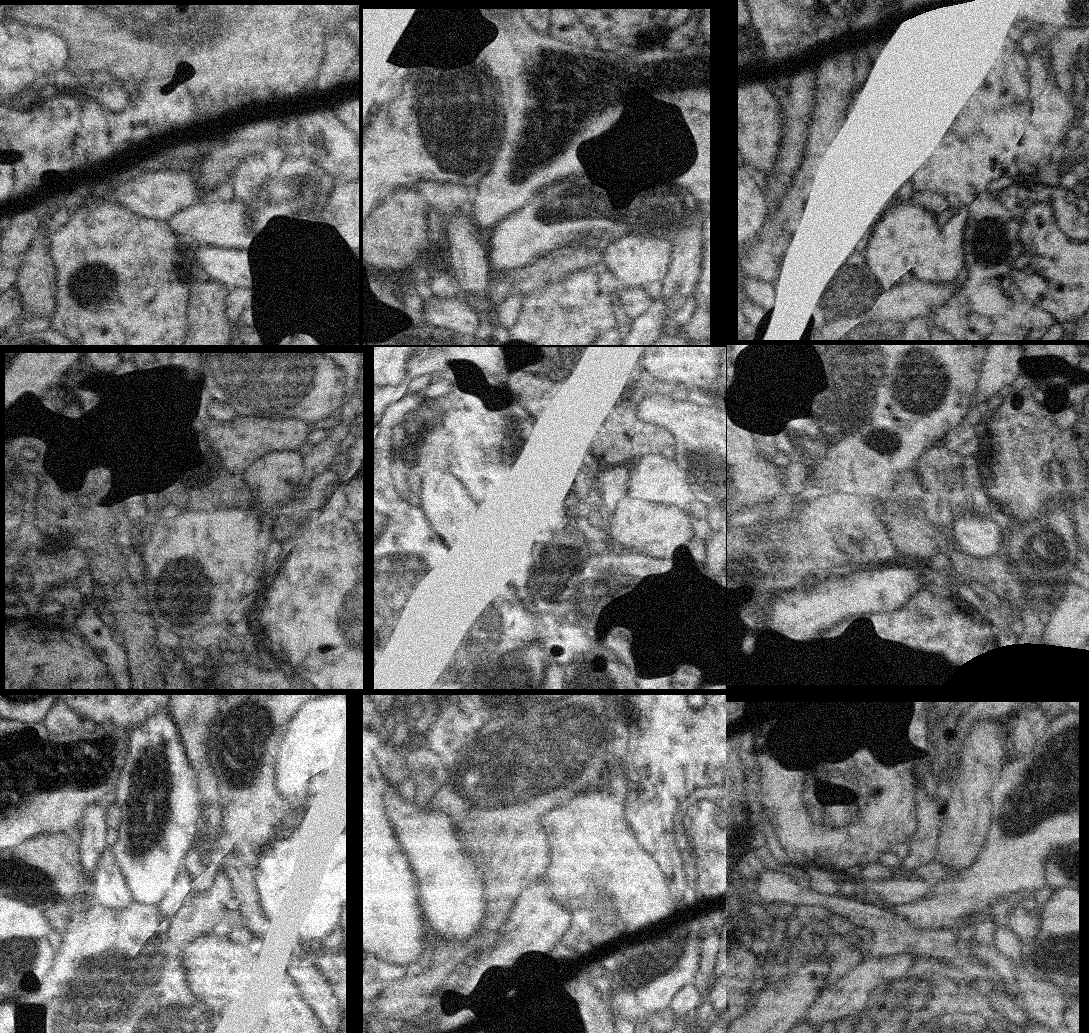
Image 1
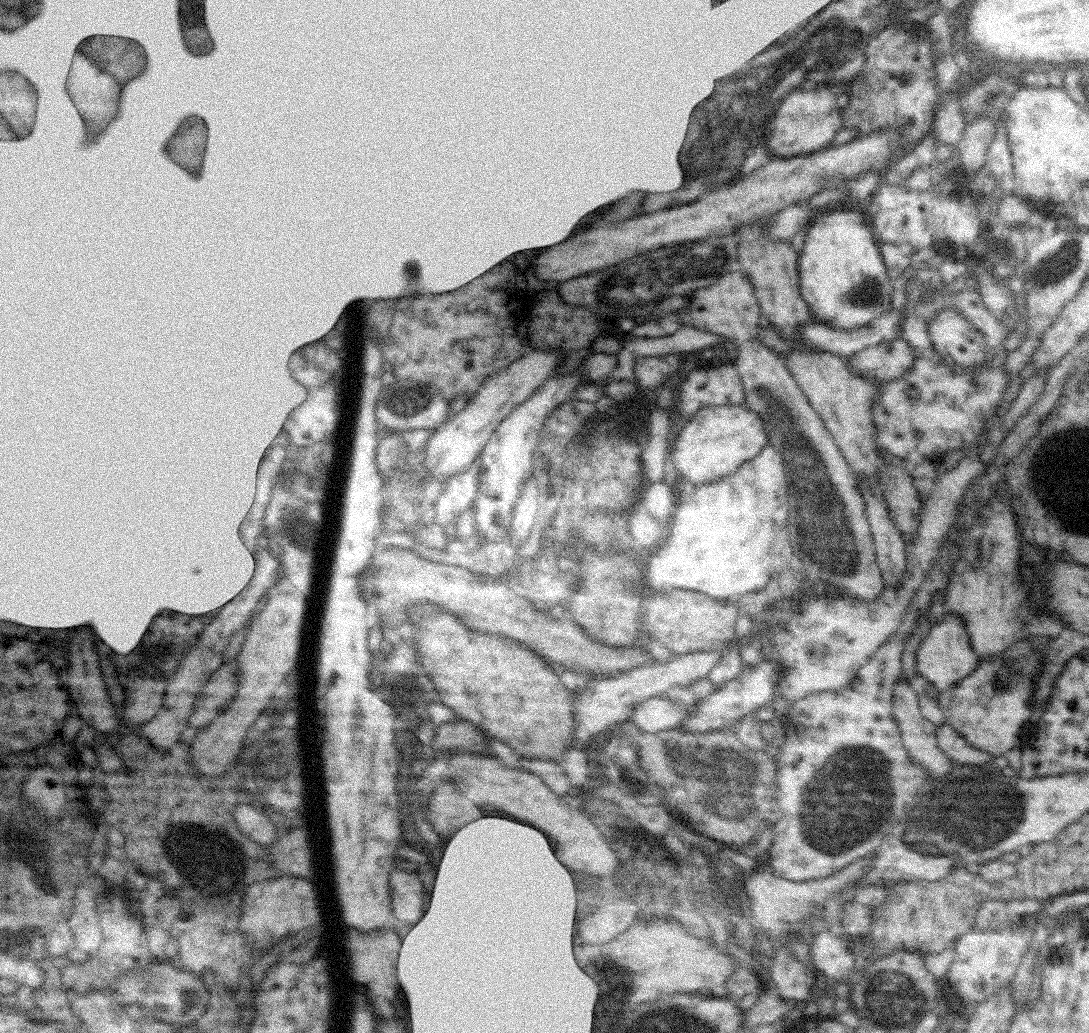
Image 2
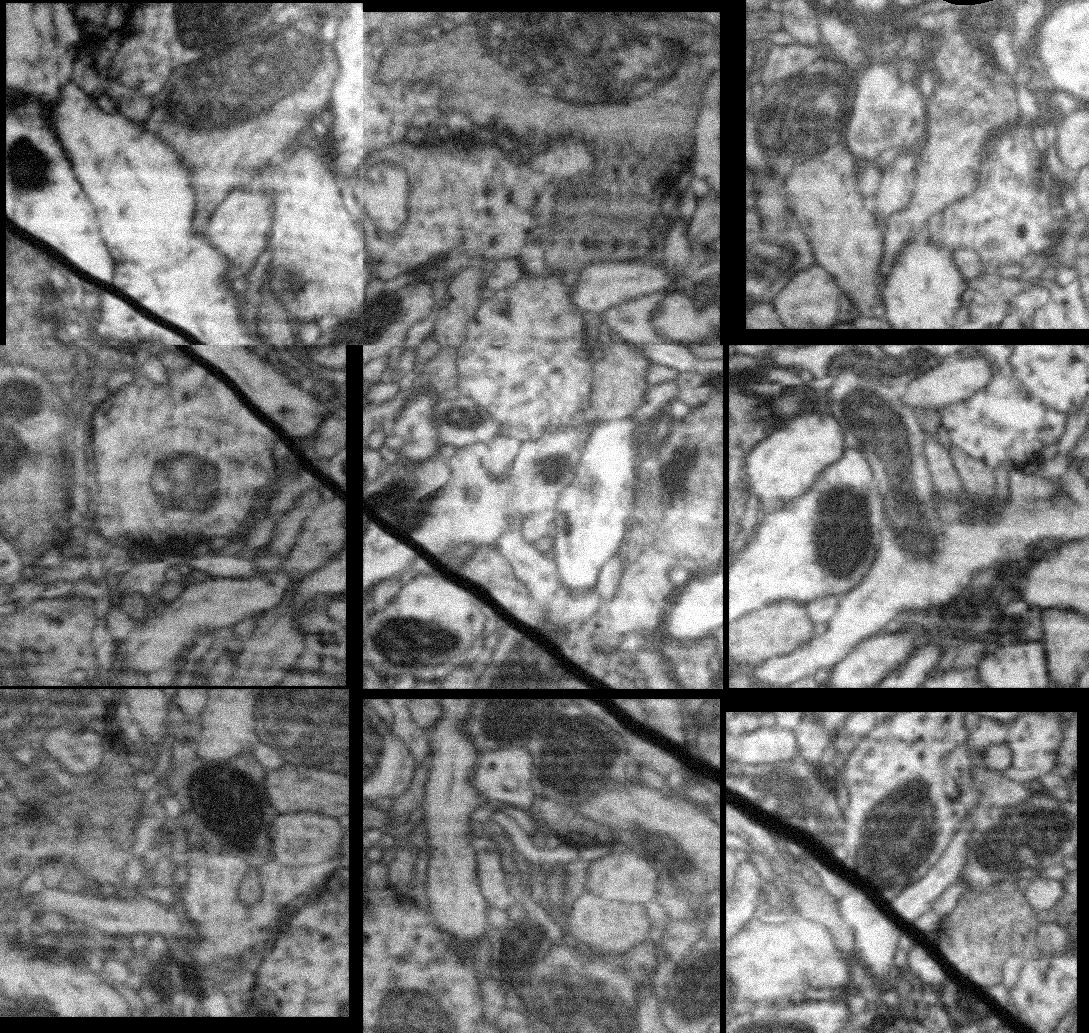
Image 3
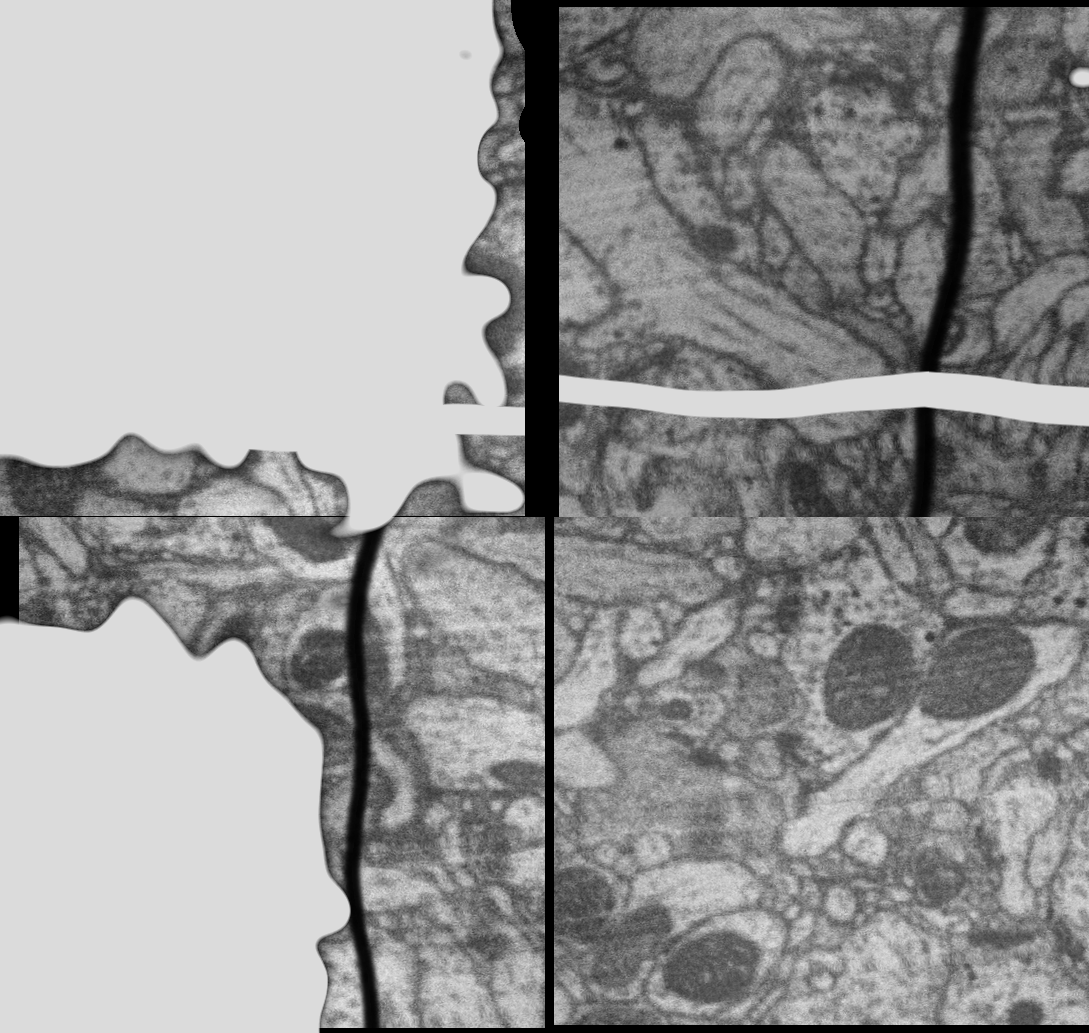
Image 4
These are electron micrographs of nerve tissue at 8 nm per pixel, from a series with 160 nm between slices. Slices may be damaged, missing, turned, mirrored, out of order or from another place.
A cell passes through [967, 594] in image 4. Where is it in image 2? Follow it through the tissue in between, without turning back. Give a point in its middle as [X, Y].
[955, 745]

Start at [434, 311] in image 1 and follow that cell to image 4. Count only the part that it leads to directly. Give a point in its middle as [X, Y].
[643, 633]

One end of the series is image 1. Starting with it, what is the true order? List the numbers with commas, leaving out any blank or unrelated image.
1, 3, 2, 4

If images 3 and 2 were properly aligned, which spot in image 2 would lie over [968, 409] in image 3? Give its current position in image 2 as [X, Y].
[876, 406]

